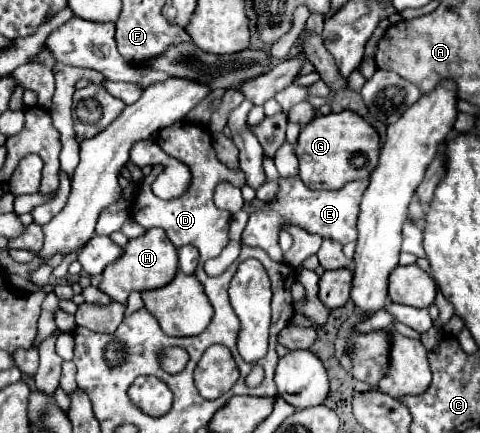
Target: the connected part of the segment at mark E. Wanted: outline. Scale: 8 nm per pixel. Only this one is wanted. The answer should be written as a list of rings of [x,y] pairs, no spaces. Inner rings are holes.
[[[289,177],[289,179],[279,179],[279,197],[269,203],[267,207],[255,211],[249,215],[247,227],[243,229],[243,243],[249,247],[259,247],[269,253],[273,261],[283,259],[279,253],[279,229],[285,221],[295,223],[297,227],[317,233],[321,237],[331,237],[339,241],[341,245],[349,241],[357,241],[357,215],[359,215],[359,203],[363,197],[363,191],[367,189],[369,181],[351,181],[339,191],[313,191],[303,185],[299,177]]]

